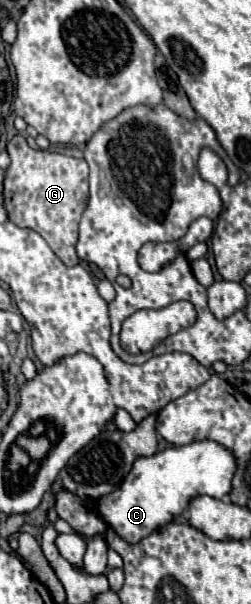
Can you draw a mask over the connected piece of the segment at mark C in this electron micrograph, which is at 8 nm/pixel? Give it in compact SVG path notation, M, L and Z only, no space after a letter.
M213 440L171 446L149 458L137 458L121 488L107 496L99 496L93 502L93 510L109 528L117 532L119 538L127 540L129 544L137 544L143 540L143 536L159 532L163 524L169 524L175 516L183 514L195 496L207 494L211 498L223 498L229 494L233 474L233 454Z

